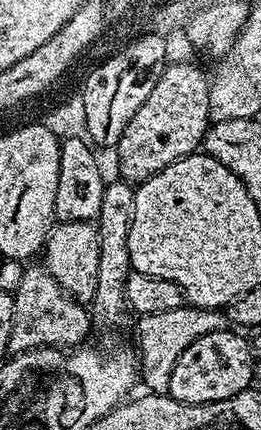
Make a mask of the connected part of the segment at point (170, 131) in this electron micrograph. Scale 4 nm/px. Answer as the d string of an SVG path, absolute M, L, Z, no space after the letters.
M173 63L161 76L153 80L153 88L143 102L139 111L135 113L127 127L123 129L115 146L117 153L116 173L126 183L140 185L150 179L155 173L167 169L175 161L194 154L205 142L205 132L209 129L208 119L208 91L210 76L201 72L193 63Z

